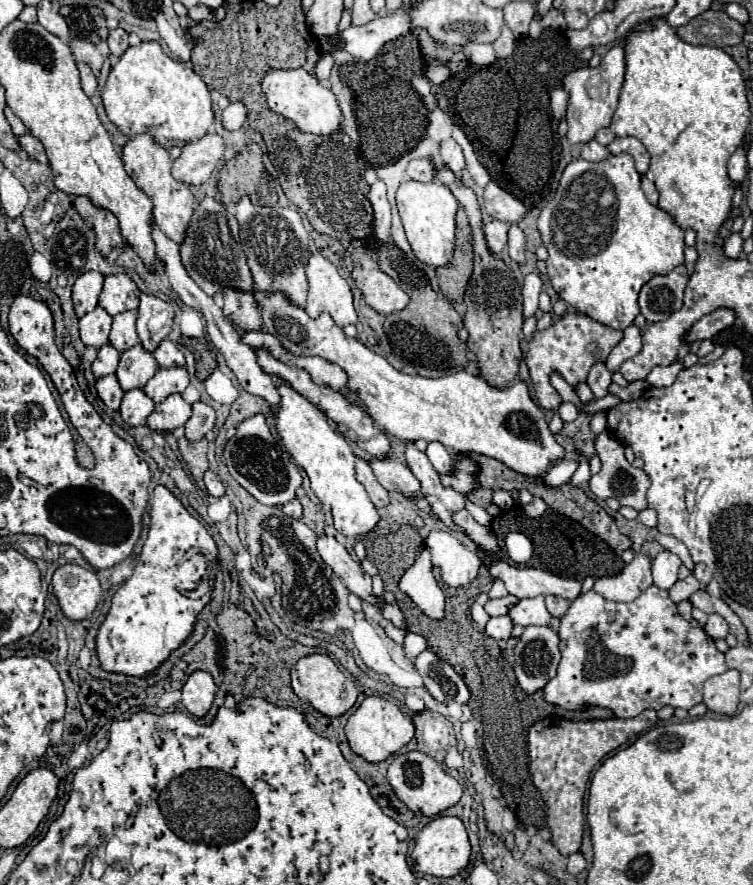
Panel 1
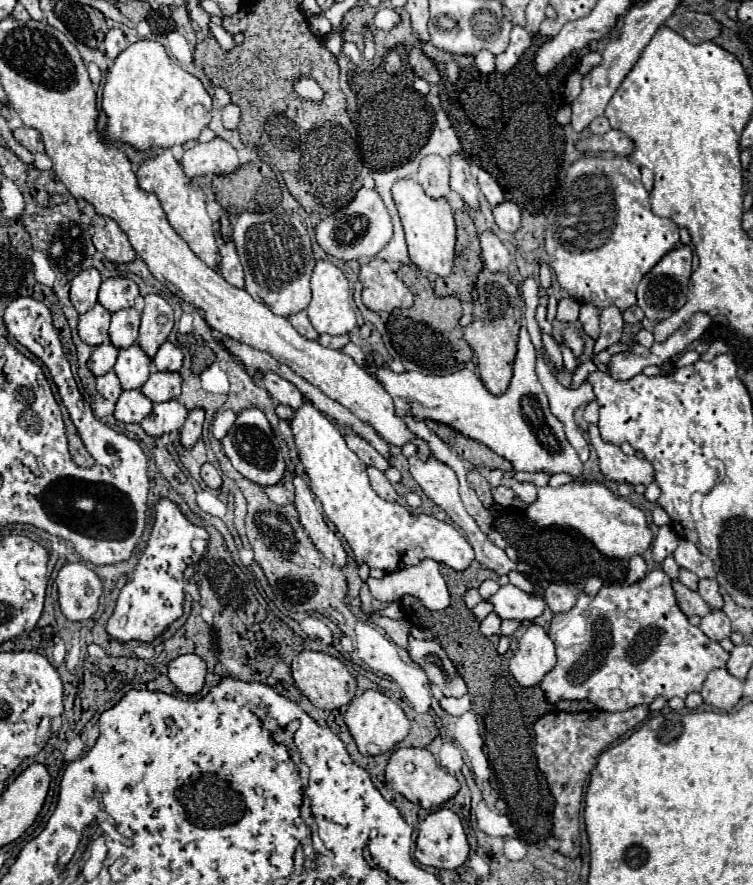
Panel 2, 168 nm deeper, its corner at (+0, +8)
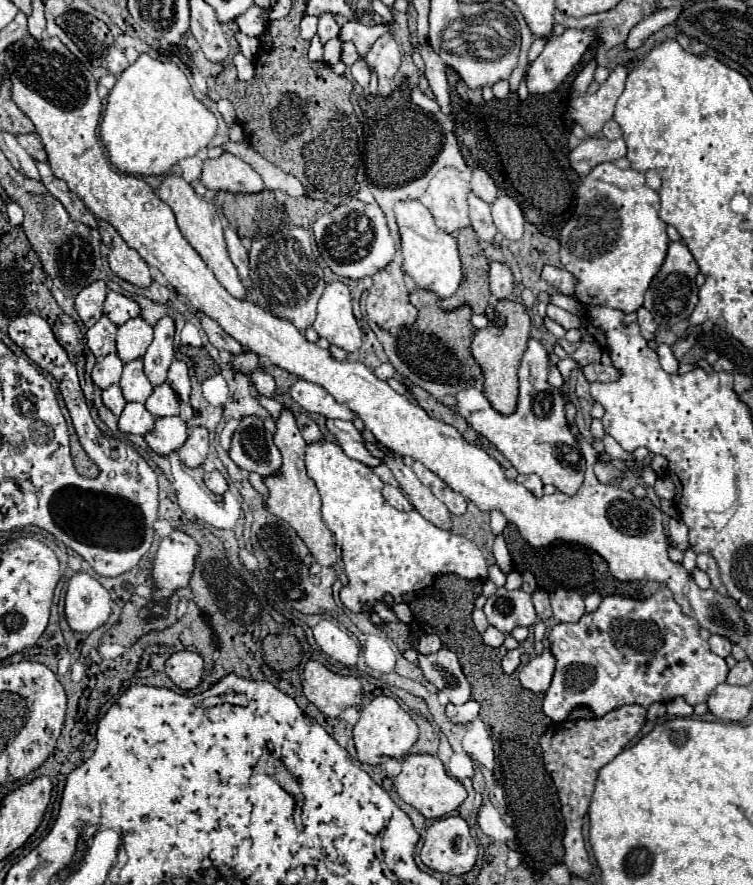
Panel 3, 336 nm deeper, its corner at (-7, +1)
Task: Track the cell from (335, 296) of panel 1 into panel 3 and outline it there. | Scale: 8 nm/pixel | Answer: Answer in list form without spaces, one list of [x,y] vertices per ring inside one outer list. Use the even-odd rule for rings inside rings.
[[[343,281],[327,283],[319,305],[313,329],[331,345],[353,353],[361,347],[361,329],[351,309],[351,291]]]

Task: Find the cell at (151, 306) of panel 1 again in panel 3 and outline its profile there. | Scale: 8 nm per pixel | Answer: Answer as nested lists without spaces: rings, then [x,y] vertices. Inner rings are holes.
[[[165,315],[155,323],[155,339],[143,355],[145,375],[153,385],[161,385],[167,381],[167,369],[173,361],[173,333],[175,321]]]

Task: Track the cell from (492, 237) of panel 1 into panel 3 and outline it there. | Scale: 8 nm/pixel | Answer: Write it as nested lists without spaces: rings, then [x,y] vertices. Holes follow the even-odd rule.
[[[491,261],[491,269],[489,269],[489,287],[491,293],[497,299],[507,299],[513,291],[513,271],[509,267],[509,263],[501,263],[501,261]]]

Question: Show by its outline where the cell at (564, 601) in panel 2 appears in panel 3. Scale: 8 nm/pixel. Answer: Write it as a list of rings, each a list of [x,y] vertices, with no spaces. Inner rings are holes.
[[[557,589],[551,595],[551,607],[553,607],[553,617],[559,623],[575,623],[581,619],[581,615],[585,613],[585,605],[583,605],[583,597],[575,591],[567,591],[567,589]]]

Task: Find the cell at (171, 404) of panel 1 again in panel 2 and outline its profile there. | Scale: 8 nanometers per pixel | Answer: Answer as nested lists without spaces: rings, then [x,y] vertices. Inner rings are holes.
[[[178,400],[154,404],[152,412],[142,420],[142,428],[148,436],[172,434],[182,428],[186,414],[188,414],[188,410]]]

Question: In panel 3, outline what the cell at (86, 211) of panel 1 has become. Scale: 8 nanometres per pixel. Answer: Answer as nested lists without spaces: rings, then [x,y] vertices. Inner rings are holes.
[[[99,221],[97,229],[101,233],[103,245],[107,247],[107,259],[111,271],[137,287],[151,285],[151,275],[143,257],[135,249],[131,249],[107,221]]]

